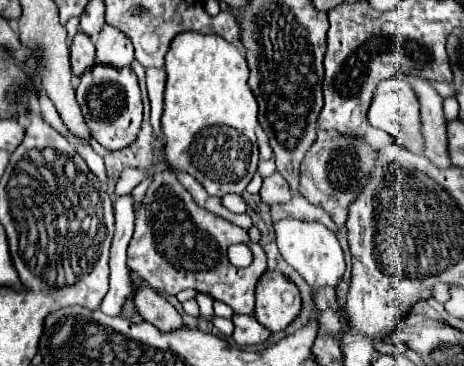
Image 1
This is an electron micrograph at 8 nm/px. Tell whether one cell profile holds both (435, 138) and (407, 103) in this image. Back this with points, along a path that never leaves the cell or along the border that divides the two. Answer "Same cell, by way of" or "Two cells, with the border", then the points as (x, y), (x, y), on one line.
Two cells, with the border (396, 77), (409, 84), (417, 95), (417, 100), (420, 104), (422, 139), (424, 139), (423, 153)

